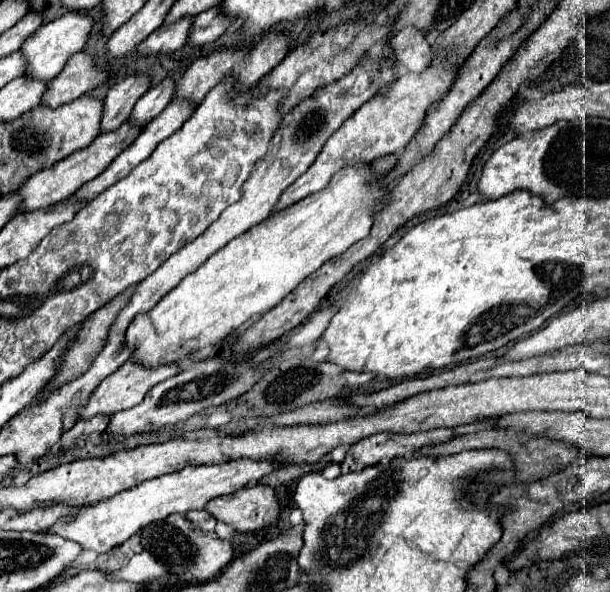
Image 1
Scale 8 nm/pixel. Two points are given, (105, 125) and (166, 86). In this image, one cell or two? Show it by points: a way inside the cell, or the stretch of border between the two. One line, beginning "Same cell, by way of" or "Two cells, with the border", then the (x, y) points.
Two cells, with the border (128, 121), (130, 112), (132, 112), (132, 108), (136, 105), (136, 102), (151, 88)

